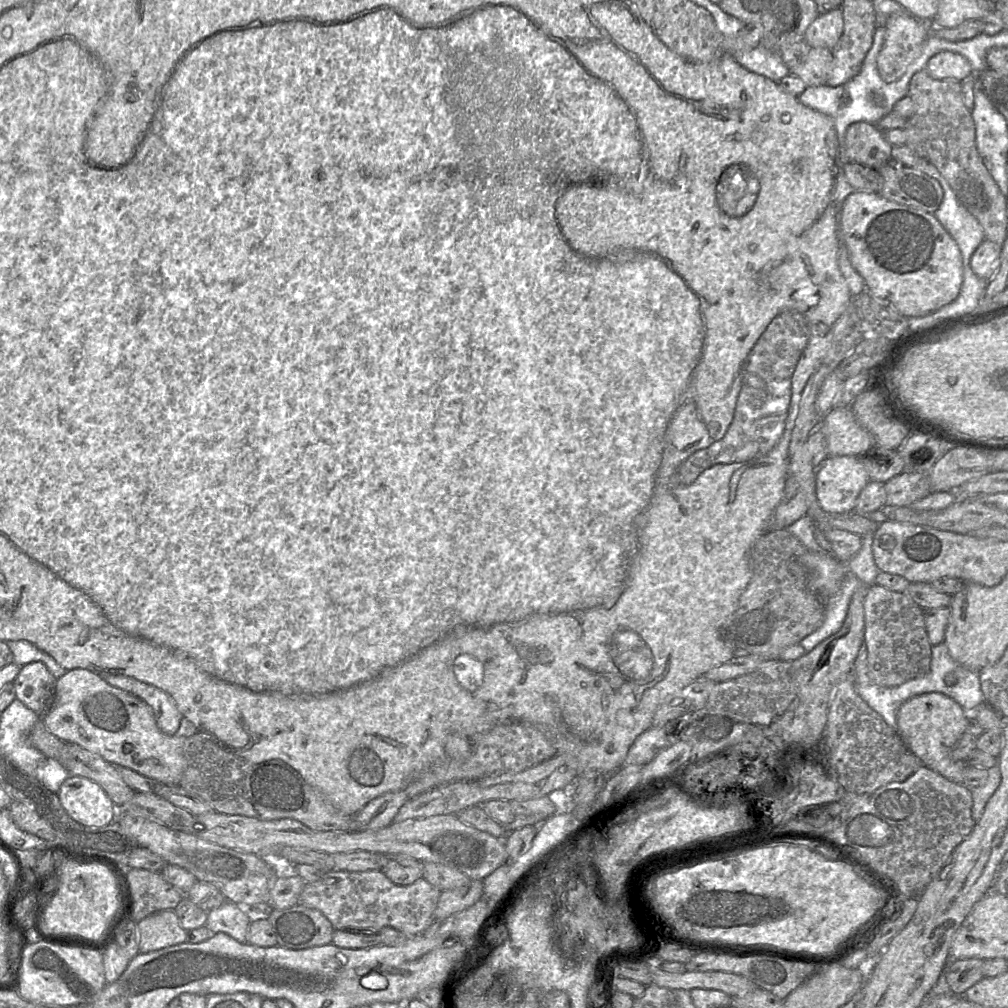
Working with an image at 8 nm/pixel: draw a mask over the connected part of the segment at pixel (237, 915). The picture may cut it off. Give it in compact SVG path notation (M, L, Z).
M230 901L208 911L205 924L213 933L226 933L240 943L248 942L249 925L247 909Z

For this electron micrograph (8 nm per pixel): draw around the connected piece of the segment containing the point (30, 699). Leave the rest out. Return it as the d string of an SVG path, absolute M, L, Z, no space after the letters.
M43 663L26 664L13 681L16 698L42 717L52 705L56 682Z

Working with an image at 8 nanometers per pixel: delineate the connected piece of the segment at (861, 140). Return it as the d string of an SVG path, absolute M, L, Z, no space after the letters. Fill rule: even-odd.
M856 122L845 133L846 158L874 169L891 159L892 145L887 142L876 124Z

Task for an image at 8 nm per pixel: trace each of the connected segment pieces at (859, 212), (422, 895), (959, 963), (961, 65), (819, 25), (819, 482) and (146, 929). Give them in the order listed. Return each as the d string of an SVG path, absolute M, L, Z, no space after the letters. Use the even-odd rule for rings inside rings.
M854 191L843 204L839 224L852 266L863 278L866 291L879 302L889 303L909 318L930 314L958 297L963 282L962 255L934 213L890 201L879 192Z
M336 870L324 873L315 882L307 883L299 896L298 904L322 912L335 930L379 931L390 926L407 936L416 936L435 921L434 911L440 894L423 877L409 885L397 885L379 870Z
M978 958L952 960L945 966L944 972L951 991L955 995L963 996L968 988L984 977L983 960Z
M942 51L932 56L927 63L928 74L938 80L957 80L963 82L972 76L969 61L962 55Z
M835 8L827 13L819 14L808 26L804 40L811 48L827 48L832 50L843 33L843 13Z
M828 456L816 470L816 495L822 509L830 515L855 510L856 500L870 478L859 456Z
M164 910L147 916L137 923L139 952L147 953L186 942L187 931L181 926L174 910Z

